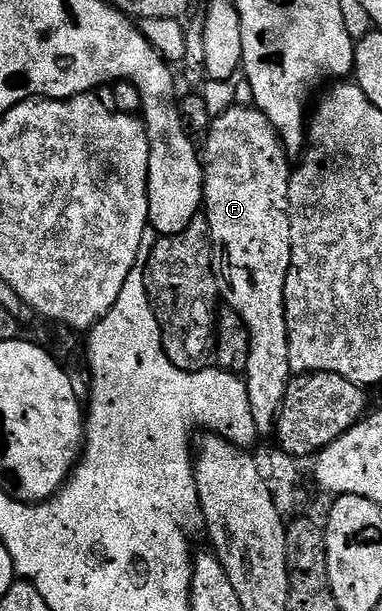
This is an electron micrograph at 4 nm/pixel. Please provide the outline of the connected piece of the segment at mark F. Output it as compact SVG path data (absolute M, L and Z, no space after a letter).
M234 106L227 109L223 115L213 117L213 122L209 125L209 139L203 145L203 167L205 170L203 214L209 219L211 242L213 243L213 271L217 273L219 296L228 307L235 310L235 314L239 314L239 318L243 318L243 322L247 326L247 334L251 338L251 358L247 358L247 370L243 374L243 379L247 386L247 396L251 402L251 416L255 418L258 437L272 437L283 406L283 398L287 394L287 386L294 375L289 361L289 339L287 338L287 324L285 322L285 287L287 286L287 274L291 266L291 218L289 217L291 160L281 144L280 136L271 126L271 122L267 122L267 118L256 106Z

